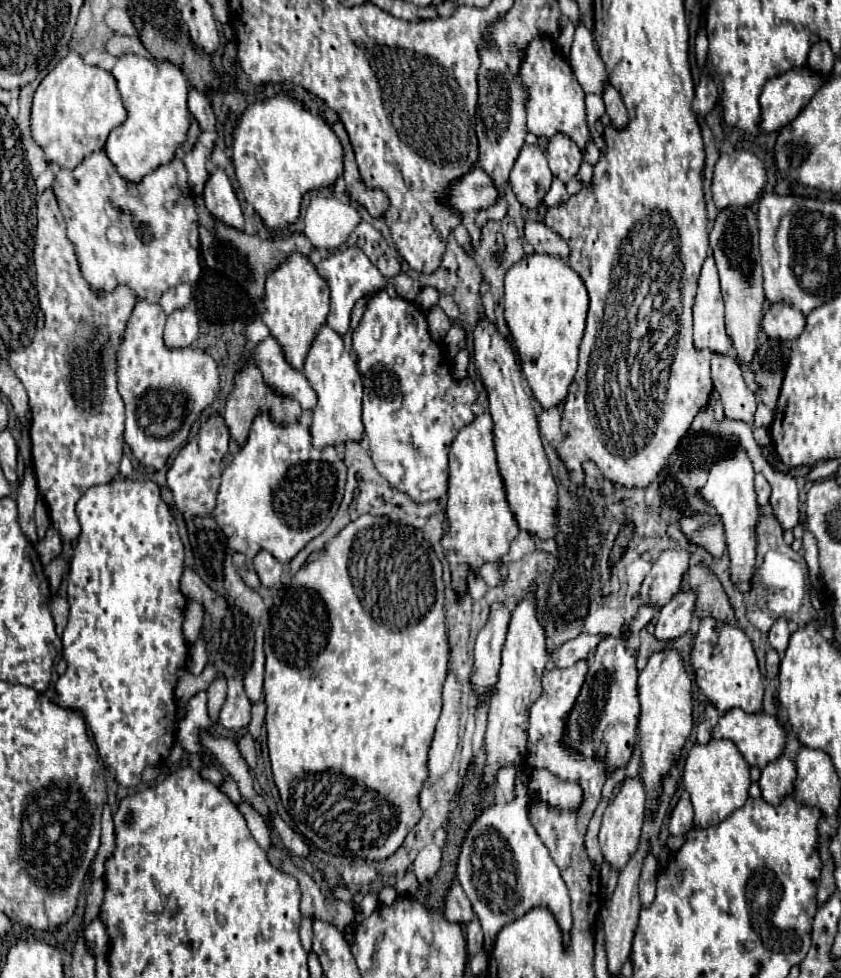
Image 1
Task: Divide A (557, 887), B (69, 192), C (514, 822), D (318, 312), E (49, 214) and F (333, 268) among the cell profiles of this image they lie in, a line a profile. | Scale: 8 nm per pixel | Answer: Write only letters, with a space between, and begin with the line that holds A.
A C
B
D
E
F

